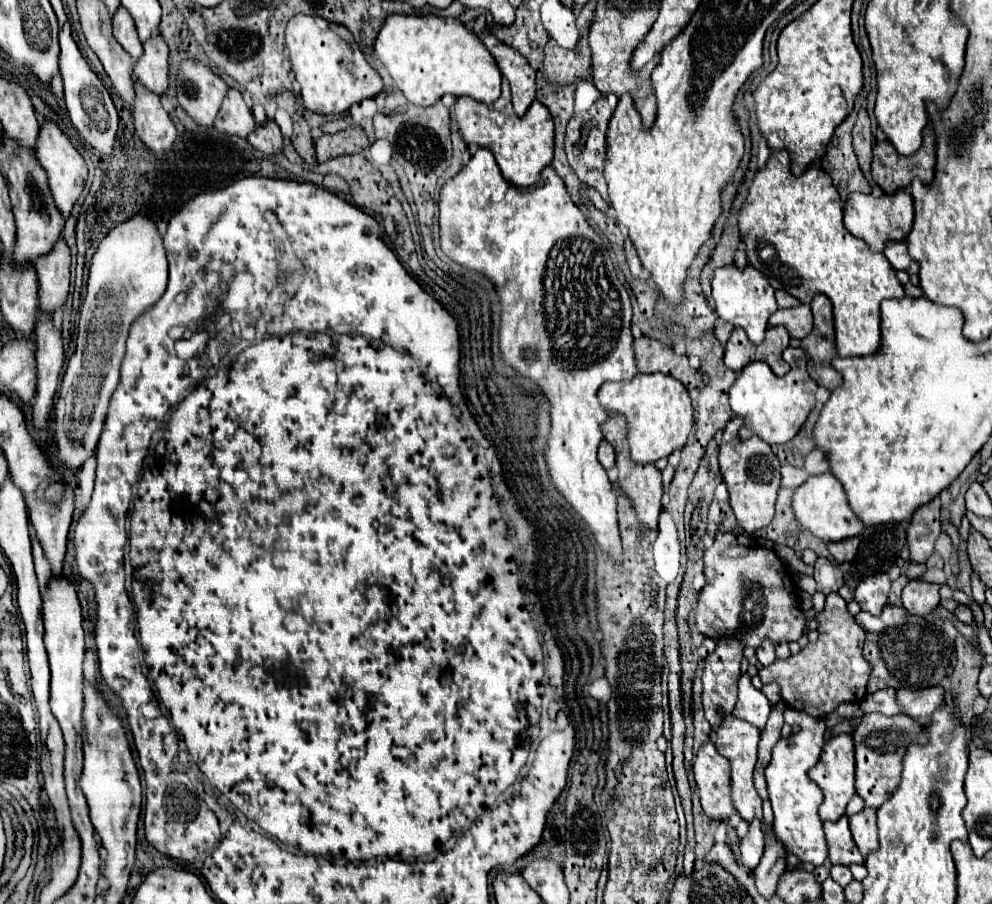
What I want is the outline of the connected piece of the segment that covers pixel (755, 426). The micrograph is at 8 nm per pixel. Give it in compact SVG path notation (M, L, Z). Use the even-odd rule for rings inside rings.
M789 346L783 352L783 358L791 366L787 374L775 376L767 364L755 362L755 364L747 364L747 368L743 368L741 372L741 378L737 378L735 384L731 386L729 390L731 410L745 420L745 426L743 426L745 436L741 438L759 436L767 444L785 444L799 432L809 412L813 410L817 382L809 376L805 368L805 360L807 360L805 352L801 348Z

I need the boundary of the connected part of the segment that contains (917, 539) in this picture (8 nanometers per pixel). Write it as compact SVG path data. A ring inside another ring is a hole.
M939 496L931 500L931 504L925 504L913 514L913 520L907 528L907 544L911 550L913 562L925 562L935 548L935 540L941 532L941 502Z

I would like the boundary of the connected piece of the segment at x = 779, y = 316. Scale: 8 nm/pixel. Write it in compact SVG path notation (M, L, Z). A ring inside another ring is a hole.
M807 304L795 306L795 308L787 308L787 310L777 310L771 314L769 318L771 326L779 326L783 324L789 332L791 338L805 338L811 328L813 328L813 316L811 316L811 308Z

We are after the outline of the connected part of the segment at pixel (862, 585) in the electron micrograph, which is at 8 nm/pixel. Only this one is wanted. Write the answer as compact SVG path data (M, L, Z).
M887 574L864 578L855 588L855 602L861 606L861 610L879 616L881 608L887 602L889 588L891 588L891 580Z

